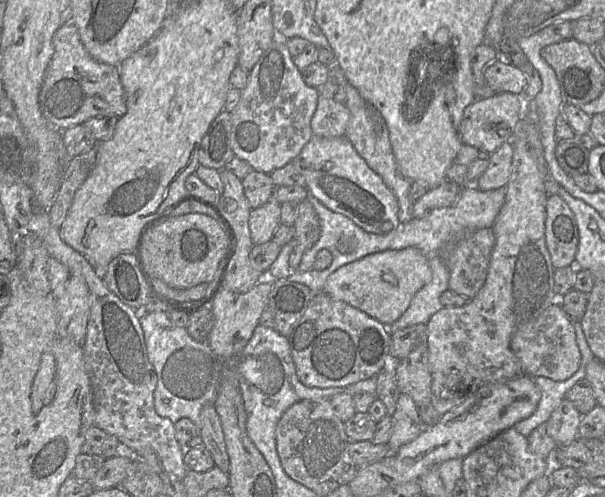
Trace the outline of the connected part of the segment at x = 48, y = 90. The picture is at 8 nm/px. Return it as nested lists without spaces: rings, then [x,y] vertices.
[[[66,21],[53,36],[53,55],[45,70],[39,105],[47,122],[64,131],[90,118],[120,118],[127,112],[119,68],[93,58],[85,49],[77,26]]]

